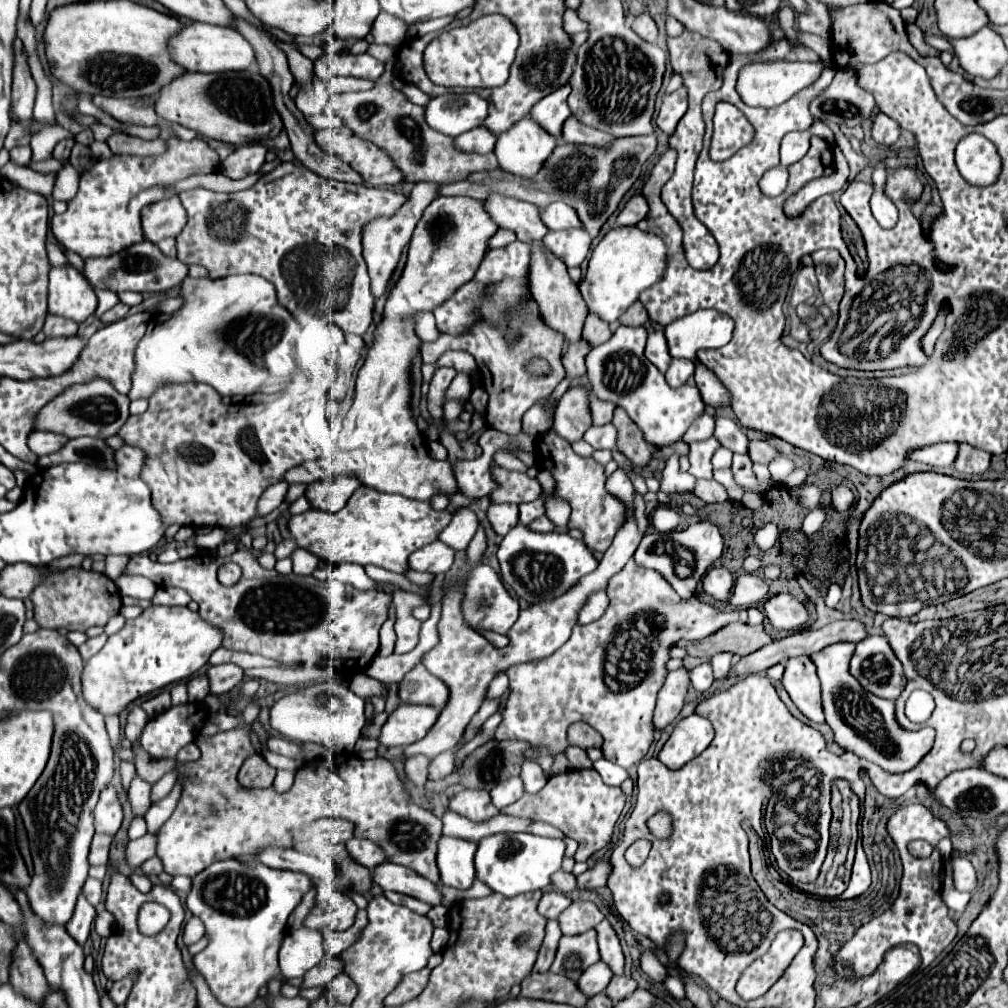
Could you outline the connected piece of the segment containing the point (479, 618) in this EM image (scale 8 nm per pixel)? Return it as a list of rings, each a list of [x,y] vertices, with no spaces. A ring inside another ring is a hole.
[[[485,563],[477,565],[467,581],[465,599],[463,599],[463,615],[473,629],[491,629],[497,633],[507,633],[519,617],[519,601],[509,595],[499,575]]]

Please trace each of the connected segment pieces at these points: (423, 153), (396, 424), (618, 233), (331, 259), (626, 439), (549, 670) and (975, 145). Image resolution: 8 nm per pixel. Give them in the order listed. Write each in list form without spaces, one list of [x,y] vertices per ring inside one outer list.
[[[379,79],[377,85],[369,91],[333,95],[329,99],[329,107],[345,121],[345,125],[355,135],[383,147],[391,155],[395,165],[405,173],[405,179],[409,183],[457,183],[467,179],[467,175],[473,175],[475,171],[495,171],[499,167],[495,153],[479,155],[459,151],[453,137],[427,127],[423,107],[411,103],[401,91],[393,89],[387,79]]]
[[[437,197],[429,203],[423,219],[413,231],[405,269],[387,297],[383,319],[373,335],[373,345],[359,369],[353,405],[343,419],[343,431],[339,435],[341,453],[335,459],[335,467],[325,471],[319,463],[305,461],[287,471],[285,481],[313,483],[329,475],[351,473],[357,475],[363,485],[377,491],[399,493],[423,501],[429,501],[437,489],[443,489],[447,495],[458,489],[451,463],[429,457],[427,439],[421,435],[411,407],[411,367],[423,343],[415,333],[413,317],[417,313],[433,313],[463,283],[473,279],[487,253],[487,241],[495,231],[497,225],[483,209],[483,201],[471,197]]]
[[[615,227],[595,245],[587,273],[579,281],[579,291],[589,313],[599,315],[605,323],[615,323],[619,315],[639,299],[641,291],[661,279],[663,271],[665,243],[661,237],[645,233],[637,227]]]
[[[281,163],[279,167],[275,167],[271,173],[263,175],[251,189],[247,191],[237,191],[237,193],[213,193],[207,189],[191,189],[191,191],[183,191],[179,195],[185,211],[187,211],[187,225],[185,229],[177,235],[177,257],[191,265],[203,265],[209,271],[209,279],[219,279],[219,277],[227,277],[227,275],[235,275],[235,273],[255,273],[265,277],[267,281],[271,281],[277,289],[277,297],[279,303],[295,313],[305,313],[305,293],[315,293],[313,295],[313,305],[317,307],[319,315],[325,311],[325,315],[329,315],[339,327],[343,327],[345,333],[355,333],[355,335],[363,335],[371,321],[373,321],[373,303],[375,303],[375,295],[371,295],[371,285],[369,285],[369,275],[367,275],[367,267],[365,267],[365,259],[361,255],[361,229],[367,221],[379,217],[379,215],[393,215],[407,199],[407,195],[403,193],[395,193],[389,189],[379,189],[379,187],[371,187],[371,185],[355,185],[355,183],[341,183],[335,179],[323,179],[321,175],[315,175],[313,171],[307,171],[307,167],[297,167],[293,163]]]
[[[621,407],[615,409],[611,423],[617,429],[617,451],[623,453],[633,465],[645,467],[655,447],[643,439],[639,427],[627,417],[627,413]]]
[[[633,559],[623,567],[623,571],[619,571],[609,581],[607,597],[609,607],[603,613],[603,617],[589,625],[575,625],[569,641],[563,647],[559,647],[551,657],[529,661],[507,671],[511,693],[507,699],[503,721],[497,727],[495,739],[519,739],[527,741],[529,745],[547,745],[553,753],[561,753],[567,745],[567,727],[571,723],[583,721],[601,733],[605,759],[613,759],[617,765],[625,769],[633,767],[647,755],[655,737],[653,711],[657,693],[667,677],[667,663],[671,659],[669,649],[675,647],[681,639],[697,641],[715,633],[719,627],[723,627],[723,623],[727,625],[731,621],[747,619],[747,611],[721,613],[711,605],[701,603],[699,599],[679,599],[679,595],[675,595],[675,589],[667,583],[667,579],[663,579],[663,575],[639,567]]]
[[[971,133],[959,141],[955,161],[961,175],[971,185],[991,185],[997,181],[1001,171],[1001,159],[995,145],[977,133]]]

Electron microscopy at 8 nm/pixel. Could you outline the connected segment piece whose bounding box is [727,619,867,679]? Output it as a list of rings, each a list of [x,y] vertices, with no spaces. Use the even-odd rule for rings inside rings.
[[[847,619],[845,621],[835,621],[835,623],[829,623],[821,629],[815,629],[815,631],[803,631],[803,633],[793,633],[789,637],[783,637],[775,643],[769,643],[767,647],[761,647],[759,651],[751,653],[751,655],[745,655],[739,659],[739,663],[735,663],[731,667],[731,671],[727,673],[727,679],[735,679],[735,677],[747,677],[747,675],[753,675],[753,673],[765,673],[765,669],[777,665],[777,663],[783,663],[791,657],[799,657],[799,655],[811,655],[815,651],[821,651],[823,647],[831,645],[831,643],[839,643],[839,641],[861,641],[863,637],[867,637],[867,629],[847,629]]]

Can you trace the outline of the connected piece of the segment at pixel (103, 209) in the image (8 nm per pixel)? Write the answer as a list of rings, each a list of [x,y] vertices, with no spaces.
[[[199,137],[193,141],[167,139],[167,149],[161,155],[113,155],[111,159],[96,160],[89,171],[81,174],[79,190],[67,203],[67,211],[53,215],[51,229],[59,245],[79,253],[83,259],[113,255],[145,239],[141,228],[143,207],[177,195],[173,189],[177,181],[217,171],[221,171],[217,151]]]

